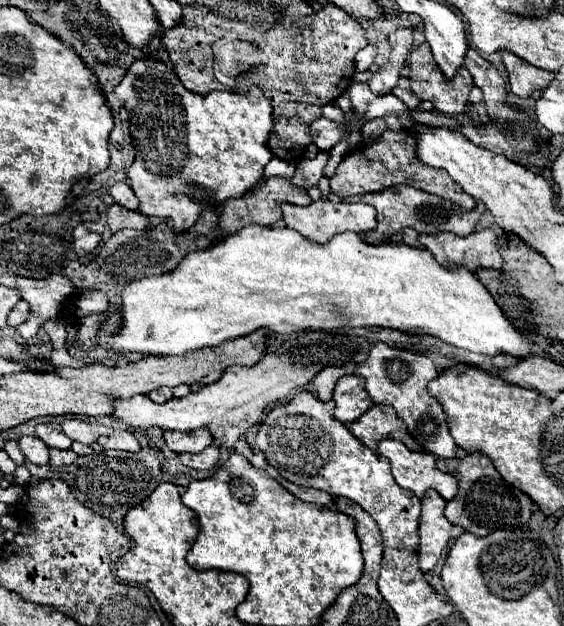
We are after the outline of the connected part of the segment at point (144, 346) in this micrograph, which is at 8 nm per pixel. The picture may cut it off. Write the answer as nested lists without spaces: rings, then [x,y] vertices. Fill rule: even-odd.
[[[248,225],[240,231],[236,231],[234,235],[228,235],[226,239],[214,243],[212,247],[206,247],[200,251],[190,251],[180,261],[180,265],[170,273],[156,275],[156,277],[144,277],[144,279],[136,279],[132,283],[128,283],[122,291],[120,315],[122,315],[120,329],[114,335],[108,335],[106,343],[110,345],[110,349],[114,349],[118,353],[132,353],[132,355],[140,355],[140,357],[146,357],[146,355],[182,355],[182,353],[192,351],[192,349],[216,347],[228,339],[244,337],[244,335],[256,331],[258,327],[266,327],[266,329],[280,333],[280,335],[290,335],[290,333],[298,333],[298,331],[330,331],[330,329],[342,329],[342,327],[390,327],[390,329],[404,331],[408,335],[432,335],[432,337],[442,339],[448,345],[468,349],[468,351],[484,355],[484,357],[496,357],[500,353],[508,353],[516,359],[526,359],[528,355],[534,355],[534,345],[528,339],[528,335],[524,331],[516,329],[512,325],[512,321],[508,321],[508,317],[500,311],[500,307],[492,299],[490,291],[480,283],[480,279],[476,279],[476,275],[472,271],[468,271],[466,267],[460,267],[460,265],[450,265],[450,267],[438,265],[438,261],[432,257],[430,251],[416,249],[416,247],[410,247],[406,243],[370,245],[362,239],[362,235],[350,233],[350,231],[334,235],[328,243],[320,245],[320,243],[312,243],[310,239],[302,237],[298,231],[292,231],[288,227]]]

